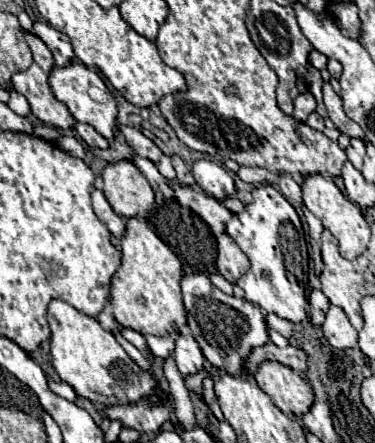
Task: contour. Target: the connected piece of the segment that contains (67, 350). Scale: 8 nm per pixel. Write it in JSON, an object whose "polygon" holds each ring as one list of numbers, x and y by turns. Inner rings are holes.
{"polygon":[[56,299,50,303,48,323,52,329,52,365,60,379,68,383,80,397,90,399,94,405,130,405,160,393,160,385,154,375,140,369,120,347,114,335,104,331,96,319,82,315,72,305]]}

